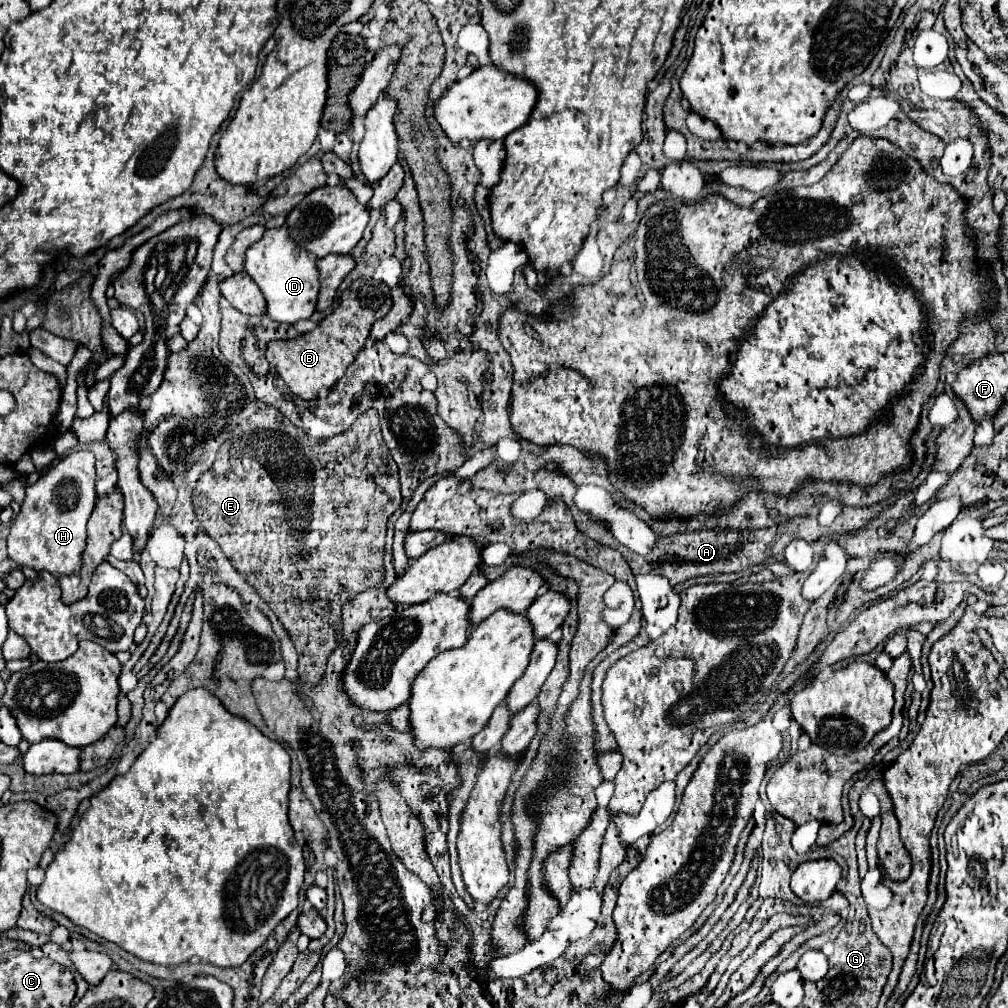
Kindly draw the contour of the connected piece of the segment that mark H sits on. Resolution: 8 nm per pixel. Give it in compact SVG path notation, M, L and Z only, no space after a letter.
M89 450L69 452L65 454L57 464L53 464L45 474L39 476L37 482L27 486L25 500L21 502L21 512L13 518L11 532L7 536L7 548L9 558L29 566L33 570L47 570L53 576L73 574L81 568L81 554L85 550L85 538L87 538L87 520L95 506L95 456Z

